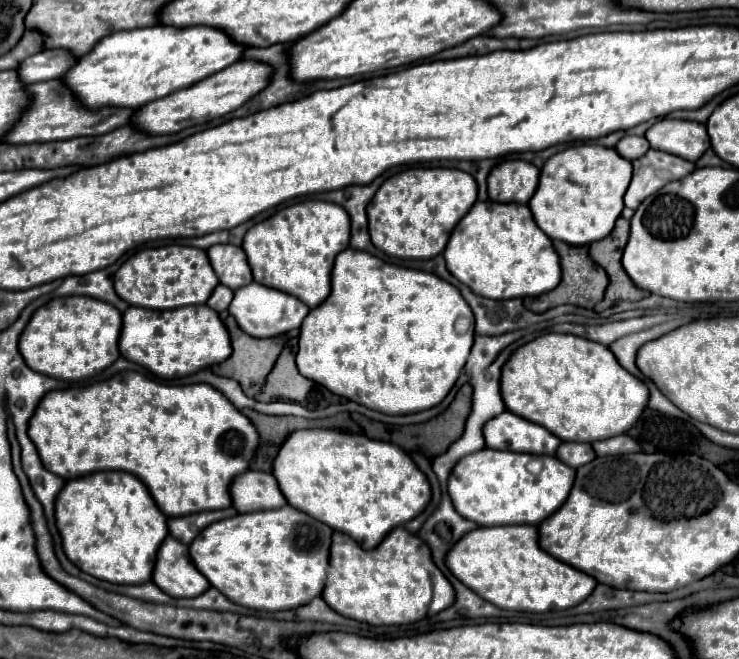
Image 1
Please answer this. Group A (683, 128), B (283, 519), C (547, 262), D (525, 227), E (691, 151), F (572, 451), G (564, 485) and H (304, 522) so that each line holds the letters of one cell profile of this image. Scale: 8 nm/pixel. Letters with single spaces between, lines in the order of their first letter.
A E
B H
C D
F
G

